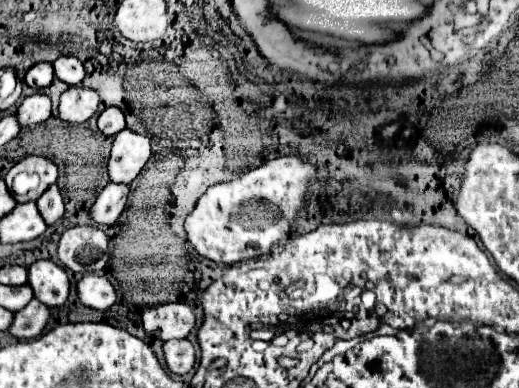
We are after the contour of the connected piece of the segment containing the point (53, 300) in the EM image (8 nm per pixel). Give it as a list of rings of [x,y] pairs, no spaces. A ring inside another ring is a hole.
[[[36,260],[28,268],[28,284],[34,290],[34,296],[50,308],[62,306],[68,298],[68,274],[52,260]]]

